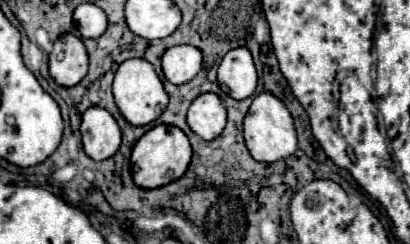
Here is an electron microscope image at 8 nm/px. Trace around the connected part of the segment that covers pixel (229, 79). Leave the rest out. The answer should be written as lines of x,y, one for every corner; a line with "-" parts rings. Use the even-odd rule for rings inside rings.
247,48
229,50
217,68
217,80
235,100
251,96
257,88
257,72
251,52

